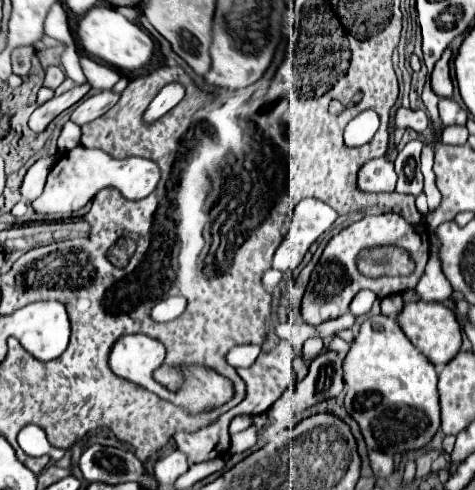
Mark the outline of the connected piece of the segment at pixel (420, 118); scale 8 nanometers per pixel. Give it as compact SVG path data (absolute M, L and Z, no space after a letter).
M398 108L394 114L394 122L388 124L388 130L396 132L398 128L414 128L416 132L424 132L430 128L430 118L424 110L408 110L408 108Z

